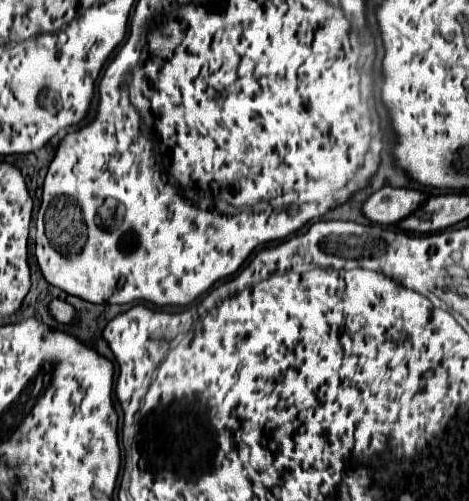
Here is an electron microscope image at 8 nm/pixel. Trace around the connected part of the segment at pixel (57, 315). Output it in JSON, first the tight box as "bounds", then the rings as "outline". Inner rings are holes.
{"bounds":[49,300,75,324],"outline":[[[53,300],[49,304],[49,312],[57,322],[63,322],[63,324],[75,320],[75,308],[71,308],[71,304],[67,304],[63,300]]]}

